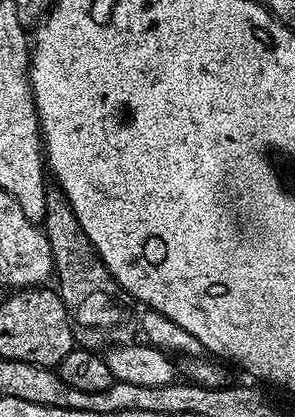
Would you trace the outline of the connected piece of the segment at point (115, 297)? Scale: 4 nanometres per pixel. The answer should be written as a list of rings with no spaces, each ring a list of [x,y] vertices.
[[[57,189],[47,190],[46,193],[44,234],[50,243],[56,279],[58,275],[56,290],[70,314],[75,344],[88,351],[101,352],[103,349],[123,347],[125,343],[135,342],[140,323],[136,318],[136,311],[134,315],[130,308],[130,296],[114,280],[94,246],[88,241],[84,229],[80,229],[80,221],[76,221],[76,213],[72,213],[72,205],[67,201],[65,193]]]

